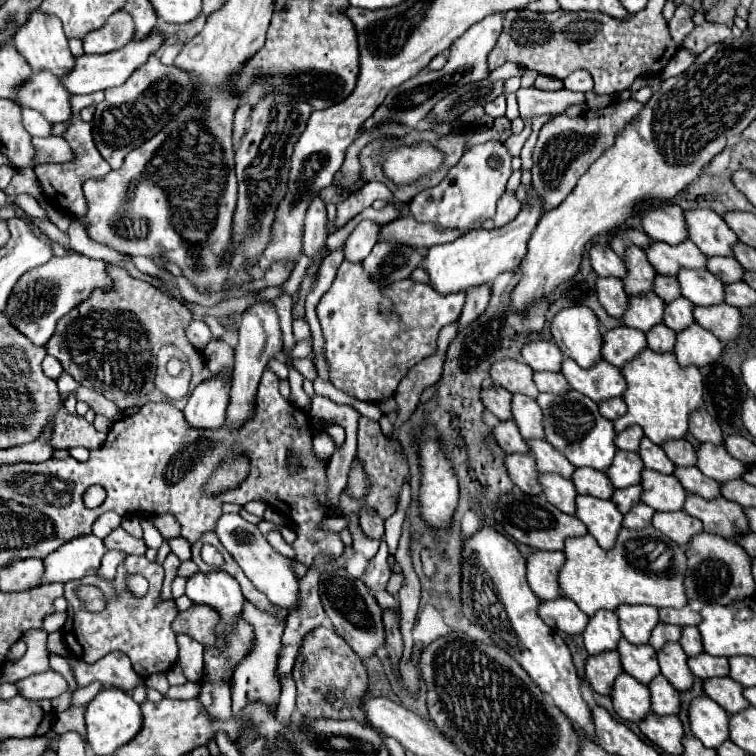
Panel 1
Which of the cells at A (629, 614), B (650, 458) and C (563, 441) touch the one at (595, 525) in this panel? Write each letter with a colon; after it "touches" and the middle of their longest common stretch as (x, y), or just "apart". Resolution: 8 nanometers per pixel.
A: apart
B: apart
C: apart

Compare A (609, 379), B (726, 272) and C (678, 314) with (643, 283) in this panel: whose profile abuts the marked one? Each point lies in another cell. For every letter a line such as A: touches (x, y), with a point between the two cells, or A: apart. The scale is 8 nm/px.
A: apart
B: apart
C: apart

